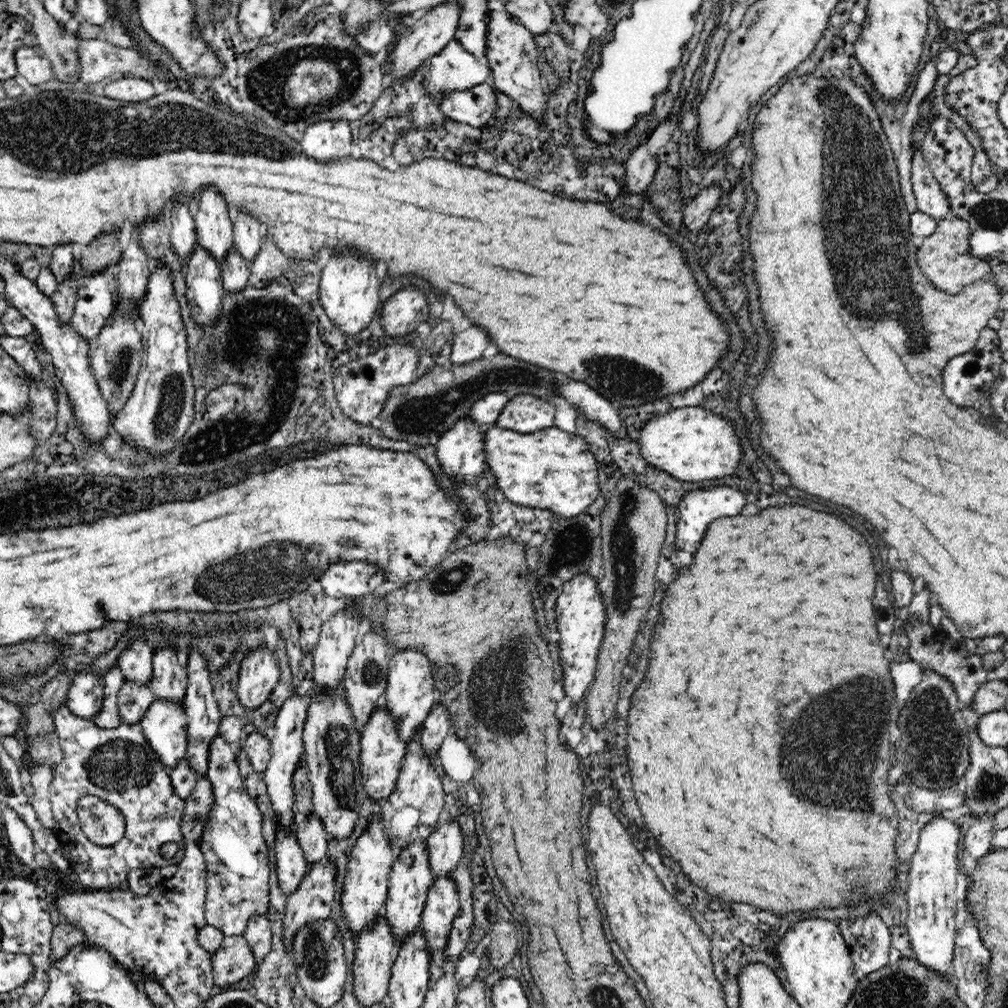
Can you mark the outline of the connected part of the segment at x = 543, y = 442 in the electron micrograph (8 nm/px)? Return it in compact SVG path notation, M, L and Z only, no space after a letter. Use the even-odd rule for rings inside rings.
M487 426L484 434L485 466L496 477L504 497L529 508L546 508L566 518L587 510L600 494L595 455L582 437L558 427L522 434Z

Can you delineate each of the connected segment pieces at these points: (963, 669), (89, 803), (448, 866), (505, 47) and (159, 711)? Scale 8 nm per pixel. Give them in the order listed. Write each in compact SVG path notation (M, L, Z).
M924 588L920 594L917 594L909 604L909 615L904 620L904 630L909 638L909 656L916 661L923 669L932 669L944 678L950 681L954 686L960 703L964 703L968 708L972 708L974 694L984 684L990 680L990 672L984 669L982 665L982 656L970 653L964 645L945 636L945 633L939 627L934 627L928 622L928 614L931 603L931 595Z
M85 796L77 804L79 824L86 838L100 846L116 844L125 833L122 813L97 796Z
M443 816L424 843L434 878L452 873L464 850L462 828L458 825L458 820L448 821L446 816Z
M506 9L491 11L487 18L488 38L486 38L486 56L494 76L494 88L502 91L534 120L540 120L546 112L546 94L542 90L542 76L538 70L538 47L534 43L535 35L512 17Z
M155 698L139 723L150 747L171 772L187 754L188 721L183 703Z

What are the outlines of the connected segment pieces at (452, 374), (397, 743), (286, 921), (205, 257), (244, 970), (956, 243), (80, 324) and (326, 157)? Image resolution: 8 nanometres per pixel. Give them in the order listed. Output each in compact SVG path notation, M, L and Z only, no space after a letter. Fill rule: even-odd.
M504 354L492 358L476 359L469 363L451 364L449 367L434 367L428 374L428 384L417 382L395 386L390 389L388 398L382 407L379 418L382 420L382 432L386 437L398 442L410 442L413 446L426 446L438 439L456 421L466 417L474 402L482 396L500 391L516 396L531 394L548 402L558 398L556 382L562 380L560 374L520 362Z
M377 706L370 718L363 726L360 738L360 766L362 771L362 785L366 796L370 797L376 803L383 803L386 798L394 792L395 782L406 754L406 741L402 741L399 735L399 729L394 717L390 716L390 711L384 706Z
M326 858L309 865L307 875L300 882L299 887L288 895L287 906L284 912L283 927L284 939L287 950L292 952L294 936L302 930L302 927L308 926L310 922L324 922L331 913L331 906L334 898L336 886L336 865Z
M197 242L193 250L185 271L188 305L195 323L214 325L226 294L222 269L220 263L200 243Z
M242 935L225 937L221 948L213 954L212 958L213 978L216 988L220 989L224 986L234 985L251 973L255 973L257 966L258 963L252 948Z
M951 216L938 220L936 230L925 237L921 247L918 248L916 252L918 266L938 290L955 295L962 292L965 286L984 280L991 275L992 263L987 263L980 257L970 254L970 234L968 221Z
M113 267L81 281L75 309L68 323L86 341L96 338L113 314L117 290L118 279Z
M319 121L304 130L301 148L308 158L332 162L352 154L354 146L348 121Z

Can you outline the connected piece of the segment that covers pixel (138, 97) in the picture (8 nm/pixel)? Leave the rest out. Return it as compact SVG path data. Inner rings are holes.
M125 76L107 84L103 89L103 94L114 100L131 103L140 103L155 95L154 86L150 80Z

